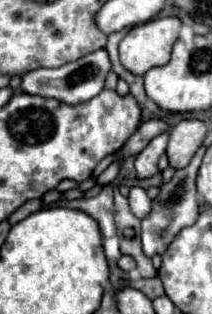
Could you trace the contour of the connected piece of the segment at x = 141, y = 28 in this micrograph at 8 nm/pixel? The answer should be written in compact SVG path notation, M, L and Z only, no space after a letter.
M177 17L153 19L133 27L119 43L119 57L127 71L147 73L151 67L167 65L173 43L179 37L181 21Z

